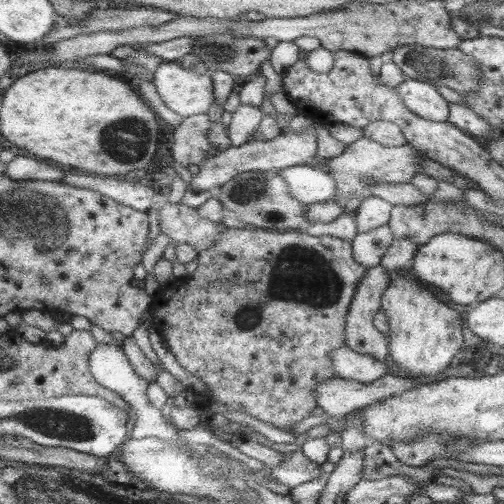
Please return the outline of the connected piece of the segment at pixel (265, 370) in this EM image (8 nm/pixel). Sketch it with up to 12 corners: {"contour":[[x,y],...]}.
{"contour":[[223,227],[168,348],[292,432],[335,376],[352,242]]}

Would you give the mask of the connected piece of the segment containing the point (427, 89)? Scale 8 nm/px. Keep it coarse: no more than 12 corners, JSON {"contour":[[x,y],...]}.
{"contour":[[405,77],[394,90],[408,110],[446,121],[447,101],[434,85]]}

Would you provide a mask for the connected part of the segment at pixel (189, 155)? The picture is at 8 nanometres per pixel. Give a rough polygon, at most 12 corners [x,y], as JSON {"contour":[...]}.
{"contour":[[207,114],[174,129],[176,166],[200,164],[212,148]]}

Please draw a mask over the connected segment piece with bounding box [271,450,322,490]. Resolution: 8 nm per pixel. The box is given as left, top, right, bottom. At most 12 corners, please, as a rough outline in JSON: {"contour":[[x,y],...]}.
{"contour":[[301,450],[271,472],[290,490],[322,475]]}

